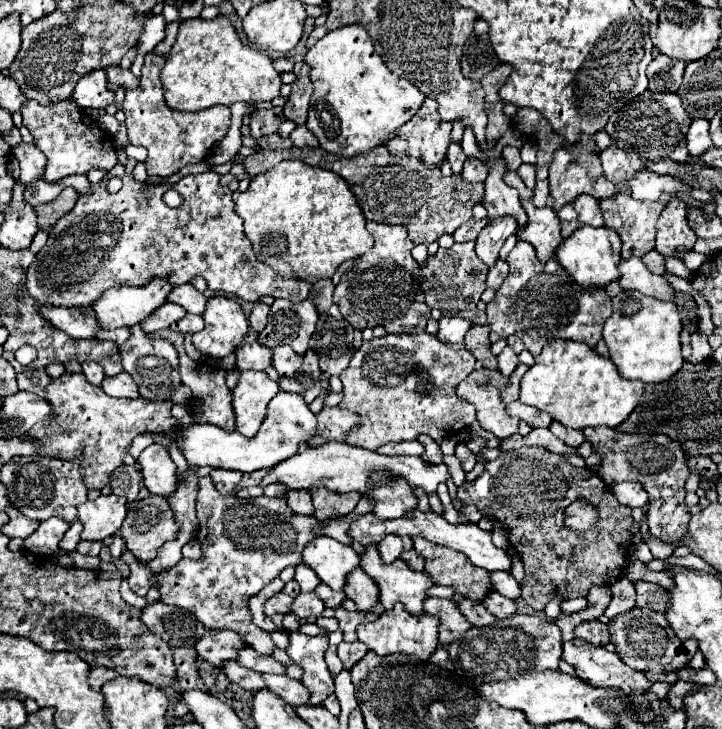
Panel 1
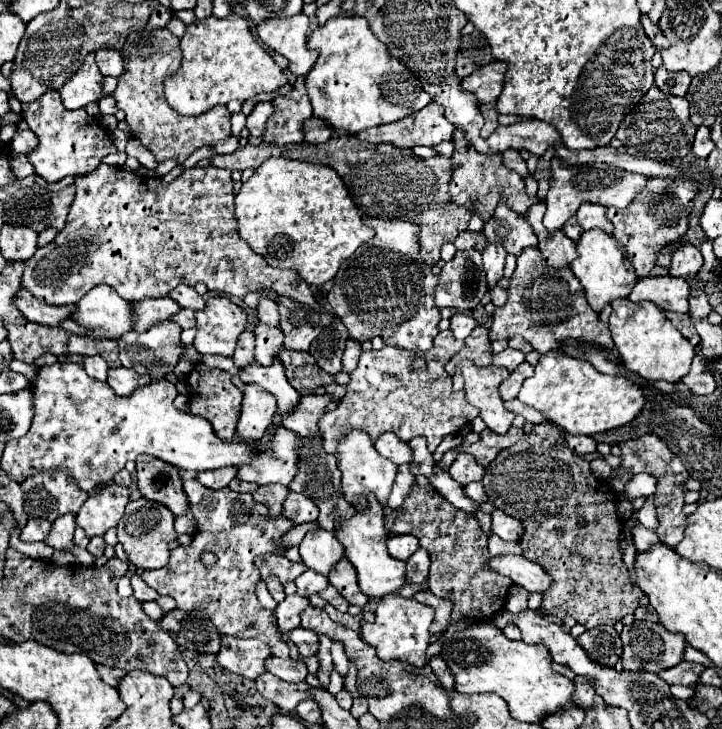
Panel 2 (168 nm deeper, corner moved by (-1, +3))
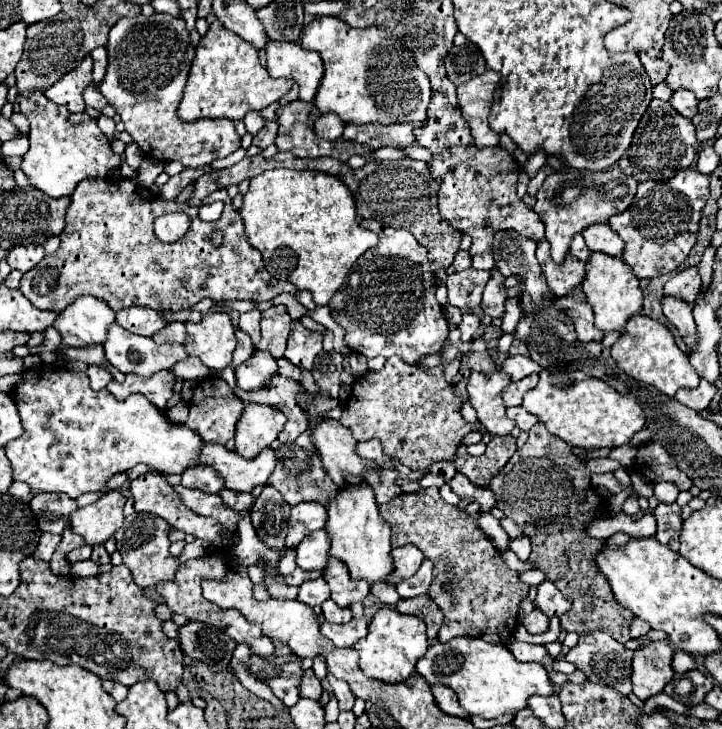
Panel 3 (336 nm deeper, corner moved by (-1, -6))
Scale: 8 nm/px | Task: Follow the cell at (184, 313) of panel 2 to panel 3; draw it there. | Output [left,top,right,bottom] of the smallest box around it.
[153,322,187,344]

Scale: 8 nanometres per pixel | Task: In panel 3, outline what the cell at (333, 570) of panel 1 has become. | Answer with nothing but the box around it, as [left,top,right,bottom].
[295,530,331,570]

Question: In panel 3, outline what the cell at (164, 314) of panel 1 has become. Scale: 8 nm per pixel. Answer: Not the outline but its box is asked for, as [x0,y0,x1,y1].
[117,306,167,336]

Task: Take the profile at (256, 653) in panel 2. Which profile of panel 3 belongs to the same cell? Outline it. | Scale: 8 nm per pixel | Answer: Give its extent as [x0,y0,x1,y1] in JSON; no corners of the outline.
[263,662,301,706]

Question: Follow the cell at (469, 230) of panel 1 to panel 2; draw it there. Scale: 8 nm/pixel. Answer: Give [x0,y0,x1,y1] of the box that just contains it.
[455,231,479,251]

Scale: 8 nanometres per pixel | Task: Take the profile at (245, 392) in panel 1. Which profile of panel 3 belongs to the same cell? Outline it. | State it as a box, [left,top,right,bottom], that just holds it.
[235,402,285,458]

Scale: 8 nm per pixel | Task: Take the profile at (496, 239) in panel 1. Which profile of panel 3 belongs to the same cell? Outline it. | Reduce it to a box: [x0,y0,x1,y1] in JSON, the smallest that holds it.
[481,268,507,318]

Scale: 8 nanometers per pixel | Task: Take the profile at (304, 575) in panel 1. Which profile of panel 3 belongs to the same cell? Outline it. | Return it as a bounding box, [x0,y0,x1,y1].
[297,578,329,608]

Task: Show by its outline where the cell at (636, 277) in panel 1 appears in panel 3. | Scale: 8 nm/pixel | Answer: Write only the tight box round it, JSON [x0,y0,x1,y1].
[663,296,697,346]

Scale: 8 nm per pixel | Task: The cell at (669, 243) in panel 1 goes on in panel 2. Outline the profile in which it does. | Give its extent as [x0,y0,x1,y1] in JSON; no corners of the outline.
[669,245,703,279]

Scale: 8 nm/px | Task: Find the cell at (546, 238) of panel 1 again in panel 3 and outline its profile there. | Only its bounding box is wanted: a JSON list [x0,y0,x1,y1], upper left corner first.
[537,240,585,296]

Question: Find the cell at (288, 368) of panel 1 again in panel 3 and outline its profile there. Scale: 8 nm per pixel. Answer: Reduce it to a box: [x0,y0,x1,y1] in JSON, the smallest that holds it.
[239,310,261,346]

